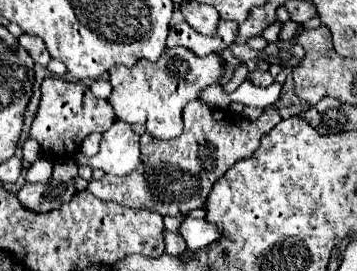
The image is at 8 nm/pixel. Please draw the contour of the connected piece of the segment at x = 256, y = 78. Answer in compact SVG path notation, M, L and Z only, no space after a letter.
M255 69L253 73L249 73L249 81L255 83L255 85L263 85L263 87L267 87L267 85L273 83L273 77L271 77L269 71L259 71L259 69Z

